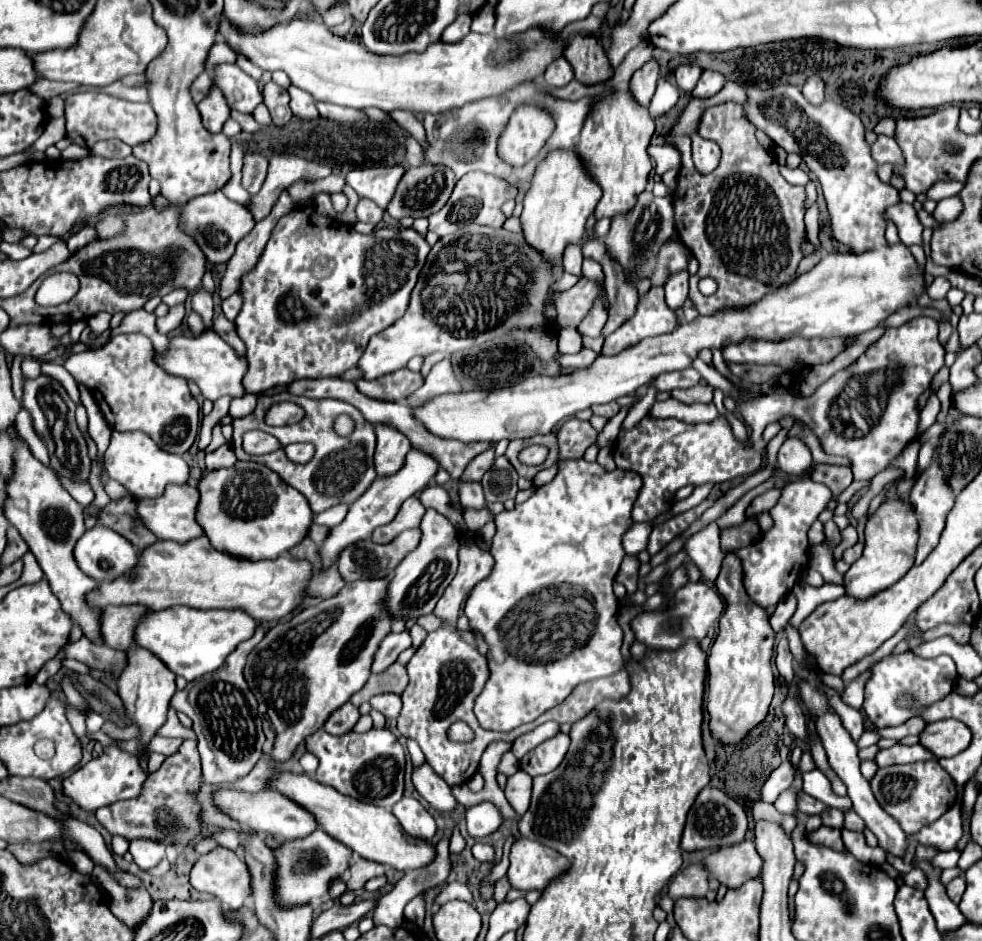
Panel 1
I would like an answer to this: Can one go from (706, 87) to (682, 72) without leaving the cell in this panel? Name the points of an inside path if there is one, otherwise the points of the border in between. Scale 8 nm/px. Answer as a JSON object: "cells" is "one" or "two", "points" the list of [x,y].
{"cells":"two","points":[[689,97],[691,95],[691,92],[693,92],[693,90],[695,89],[697,82],[699,81],[702,69]]}

